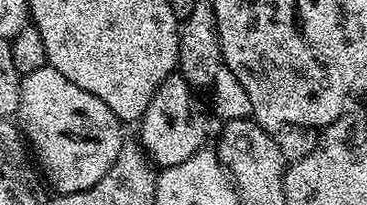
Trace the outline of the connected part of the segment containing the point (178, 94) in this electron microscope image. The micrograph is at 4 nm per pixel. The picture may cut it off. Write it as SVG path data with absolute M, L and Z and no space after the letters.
M171 75L160 83L152 103L148 103L140 119L140 144L155 166L167 169L176 163L184 163L184 159L192 159L192 155L199 153L207 144L206 113L194 96L195 90L183 77Z

